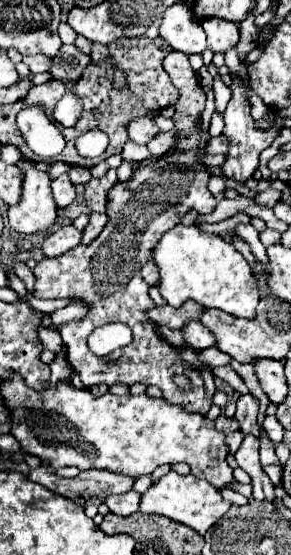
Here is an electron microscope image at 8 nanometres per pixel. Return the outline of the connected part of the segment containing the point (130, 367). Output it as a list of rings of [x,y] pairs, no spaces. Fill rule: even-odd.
[[[169,52],[163,60],[163,70],[169,74],[171,82],[179,90],[179,100],[175,104],[173,122],[179,132],[185,132],[173,150],[193,150],[193,164],[191,166],[173,166],[167,160],[159,160],[147,168],[137,168],[133,180],[127,184],[115,184],[109,190],[109,204],[107,216],[109,222],[105,230],[93,240],[89,246],[77,246],[71,252],[57,256],[57,258],[43,258],[35,268],[35,284],[33,296],[35,298],[79,298],[87,302],[89,314],[81,322],[67,322],[59,328],[65,346],[67,346],[67,360],[73,370],[79,374],[85,388],[97,384],[145,384],[145,386],[159,386],[163,392],[163,400],[169,404],[187,408],[187,412],[207,414],[211,402],[205,400],[203,390],[203,376],[199,368],[189,362],[183,362],[177,354],[177,348],[171,346],[163,336],[159,336],[159,328],[155,322],[147,318],[147,310],[155,308],[155,302],[149,298],[149,288],[159,282],[159,270],[151,264],[151,250],[159,242],[163,232],[171,230],[179,224],[179,218],[191,210],[199,214],[209,214],[217,206],[217,200],[207,190],[207,182],[211,174],[199,162],[205,154],[197,152],[209,140],[207,132],[199,132],[201,124],[195,120],[201,116],[205,108],[205,92],[201,88],[199,76],[193,72],[189,58],[183,52]],[[123,322],[133,330],[133,342],[121,350],[117,350],[109,358],[97,358],[87,348],[87,336],[103,324]],[[175,374],[187,374],[191,378],[191,392],[181,392],[173,384]]]

